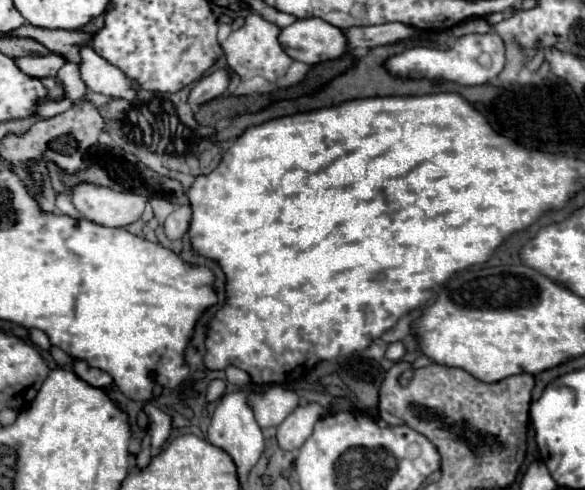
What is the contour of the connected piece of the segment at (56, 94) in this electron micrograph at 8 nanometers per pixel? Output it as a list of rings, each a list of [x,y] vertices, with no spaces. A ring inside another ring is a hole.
[[[42,77],[40,81],[46,87],[46,95],[42,99],[38,99],[36,105],[48,103],[48,101],[60,101],[64,97],[64,85],[62,85],[62,81],[58,77]]]

